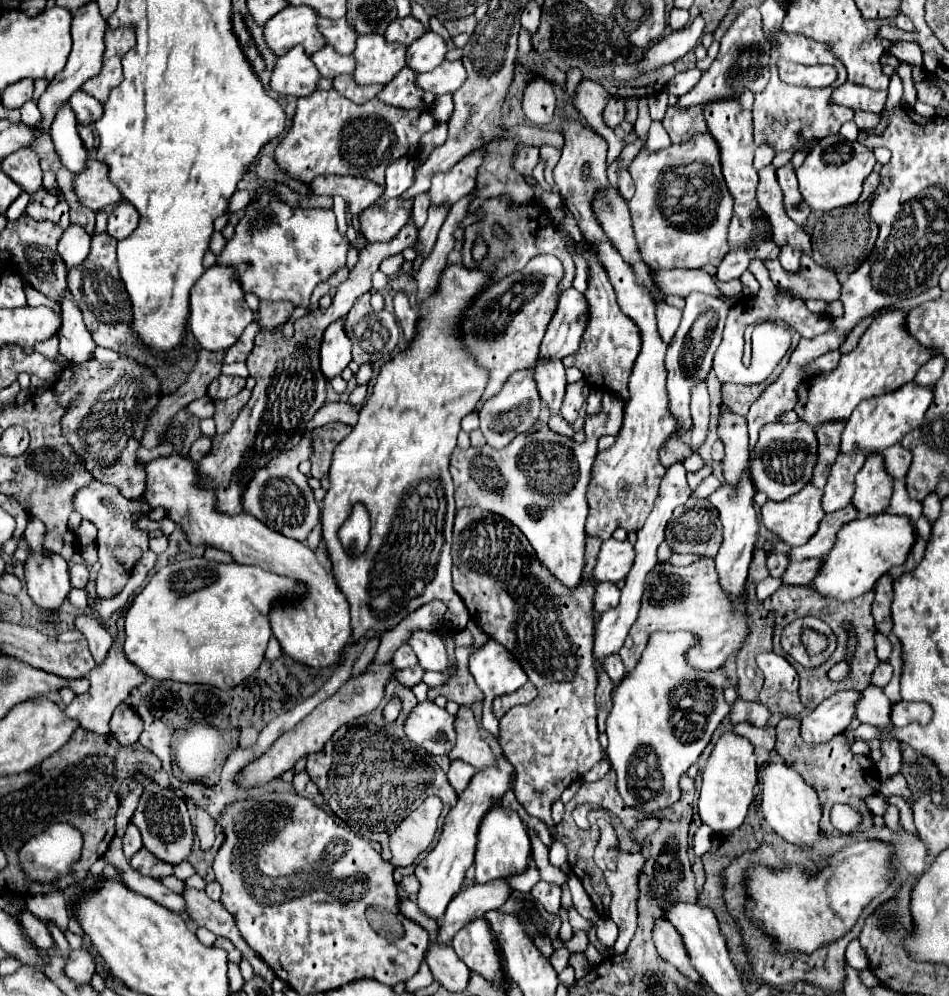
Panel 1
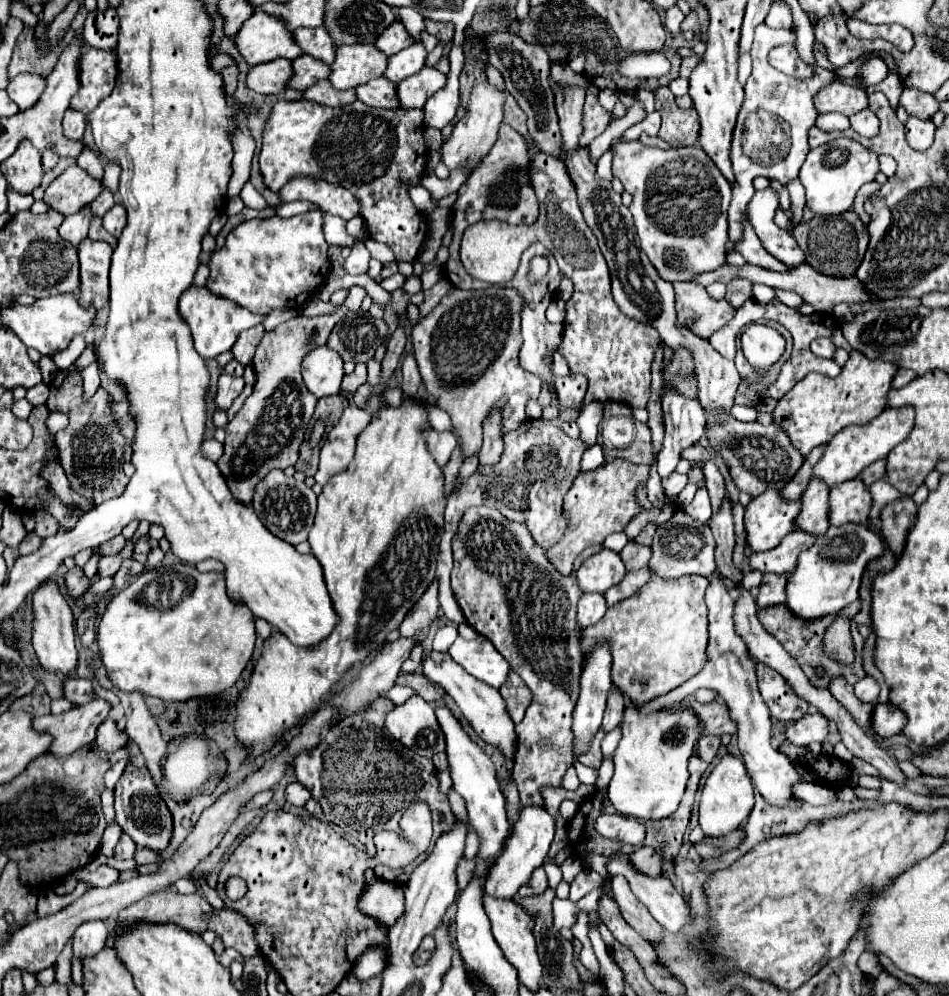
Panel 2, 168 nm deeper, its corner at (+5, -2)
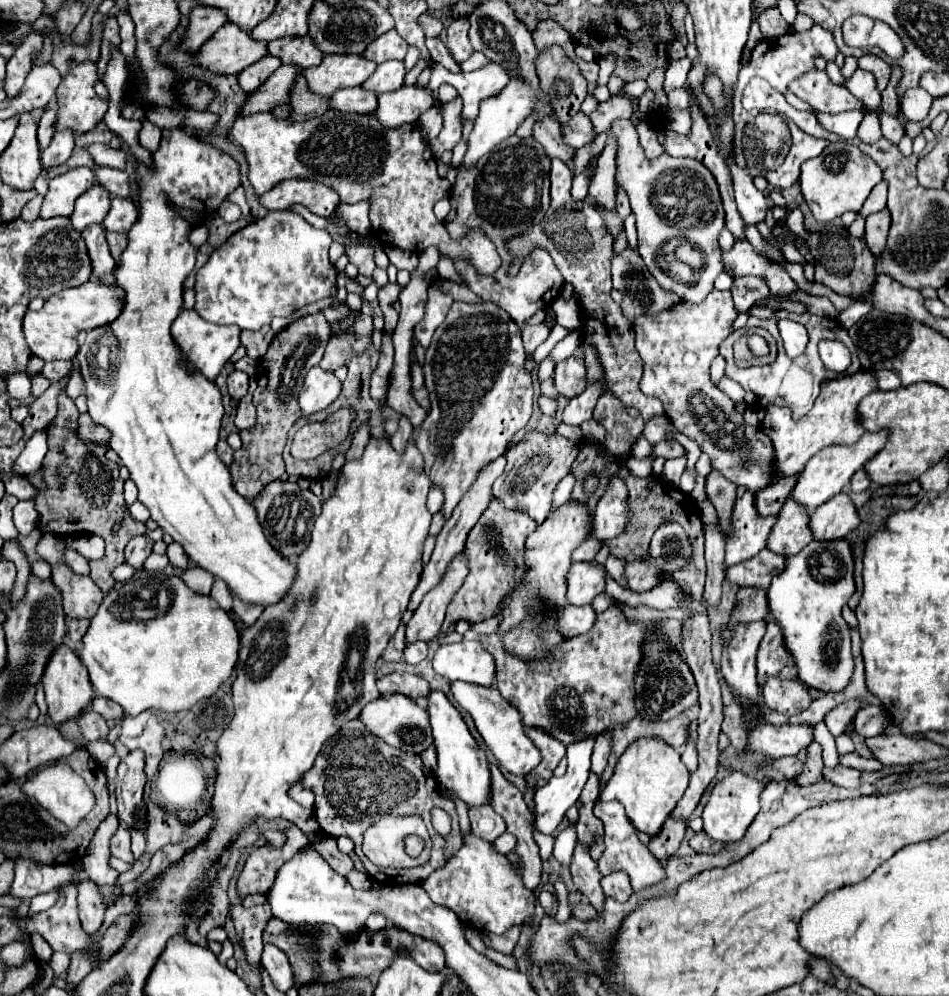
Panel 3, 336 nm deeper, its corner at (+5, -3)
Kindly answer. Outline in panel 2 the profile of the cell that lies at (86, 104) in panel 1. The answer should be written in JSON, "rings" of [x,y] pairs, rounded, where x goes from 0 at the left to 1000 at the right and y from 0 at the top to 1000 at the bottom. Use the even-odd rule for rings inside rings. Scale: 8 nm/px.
{"rings":[[[72,109],[67,115],[67,136],[76,142],[82,142],[82,140],[86,140],[89,130],[91,130],[91,115],[78,113],[76,109]]]}

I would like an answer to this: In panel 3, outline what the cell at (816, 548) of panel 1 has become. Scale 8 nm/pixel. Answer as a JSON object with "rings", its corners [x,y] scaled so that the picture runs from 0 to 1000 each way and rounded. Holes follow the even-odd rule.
{"rings":[[[805,550],[795,560],[784,562],[776,568],[769,568],[765,572],[765,580],[771,582],[773,586],[782,588],[782,590],[784,588],[809,590],[811,580],[816,580],[816,576],[822,576],[824,568],[828,568],[828,560],[822,558],[822,556],[816,556],[809,550]]]}

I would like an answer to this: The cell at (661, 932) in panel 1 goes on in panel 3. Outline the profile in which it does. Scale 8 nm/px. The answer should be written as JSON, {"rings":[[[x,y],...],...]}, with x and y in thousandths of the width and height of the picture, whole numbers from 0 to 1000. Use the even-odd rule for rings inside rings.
{"rings":[[[647,876],[634,882],[634,894],[649,906],[662,906],[666,900],[664,882],[660,876]]]}

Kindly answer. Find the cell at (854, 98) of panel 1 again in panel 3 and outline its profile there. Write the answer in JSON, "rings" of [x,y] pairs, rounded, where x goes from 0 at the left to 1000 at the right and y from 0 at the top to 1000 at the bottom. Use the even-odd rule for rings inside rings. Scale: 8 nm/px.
{"rings":[[[854,70],[847,76],[839,78],[832,84],[832,92],[837,92],[843,100],[851,102],[858,110],[872,114],[883,114],[910,106],[908,100],[896,94],[889,86],[879,84],[872,74],[864,70]]]}

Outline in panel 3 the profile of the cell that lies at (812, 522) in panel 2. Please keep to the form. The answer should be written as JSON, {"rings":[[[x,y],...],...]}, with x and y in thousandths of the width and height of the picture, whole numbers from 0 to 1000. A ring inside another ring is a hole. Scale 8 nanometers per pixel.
{"rings":[[[830,500],[809,540],[809,550],[824,558],[841,556],[854,542],[858,542],[858,538],[854,536],[851,524],[854,524],[854,518],[845,516],[845,512],[841,512],[841,508],[837,508],[837,504],[832,504]]]}

